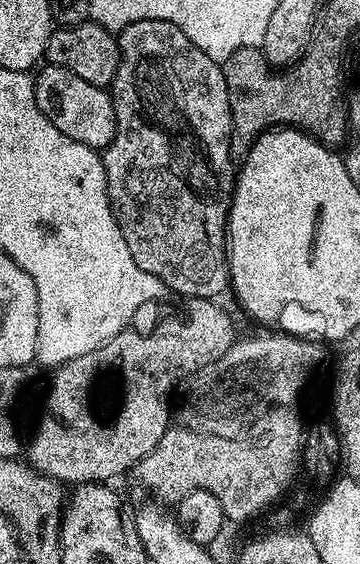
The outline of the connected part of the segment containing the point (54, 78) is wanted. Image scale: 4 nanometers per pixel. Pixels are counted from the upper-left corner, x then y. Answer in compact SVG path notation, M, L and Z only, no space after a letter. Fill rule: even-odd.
M46 63L44 67L45 69L41 73L36 73L33 85L35 102L39 106L39 110L43 110L47 119L60 132L67 134L67 138L75 138L75 142L83 142L89 148L104 150L111 142L111 138L115 138L115 110L112 95L106 89L96 88L83 82L83 78L79 78L79 74L71 74L71 70L60 68L58 64Z

